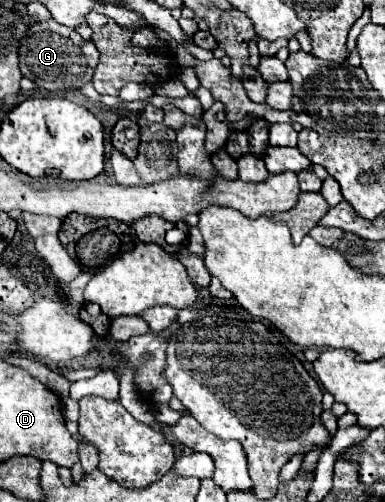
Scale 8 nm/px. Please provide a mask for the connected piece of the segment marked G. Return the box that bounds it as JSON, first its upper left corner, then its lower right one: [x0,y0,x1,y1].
[19,20,99,90]

